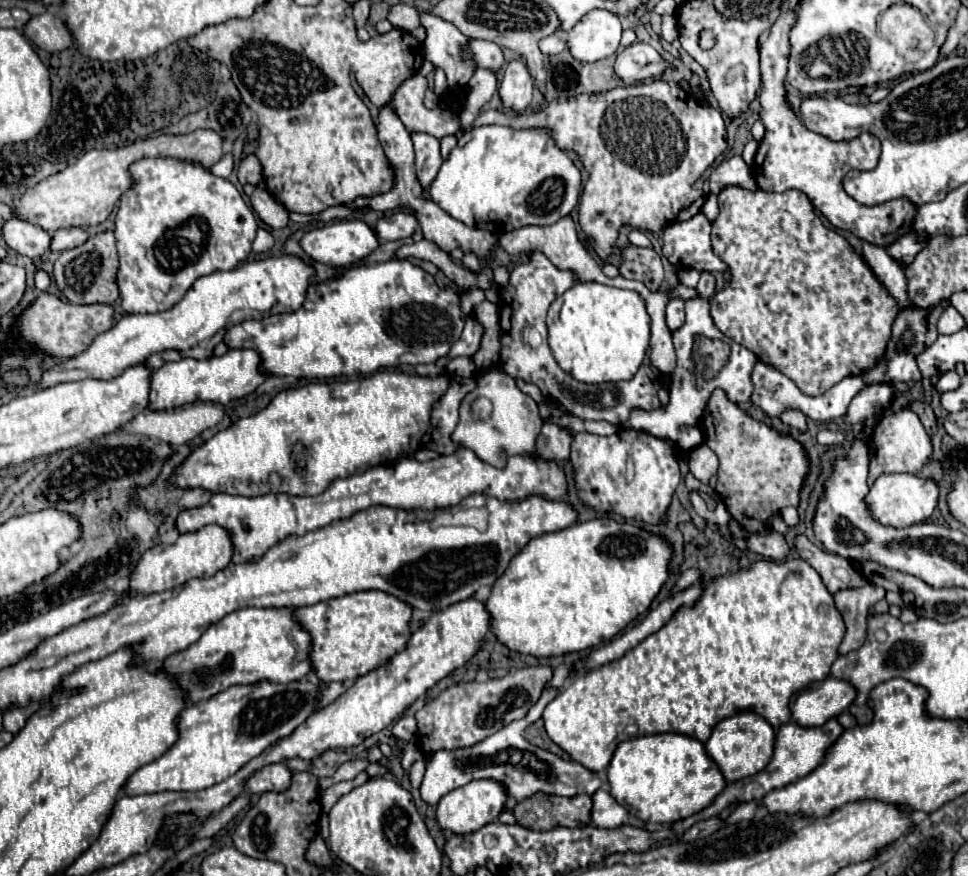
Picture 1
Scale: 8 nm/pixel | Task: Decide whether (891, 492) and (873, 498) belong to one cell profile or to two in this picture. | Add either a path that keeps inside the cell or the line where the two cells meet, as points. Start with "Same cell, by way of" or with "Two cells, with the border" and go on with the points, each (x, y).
Same cell, by way of (885, 499)

